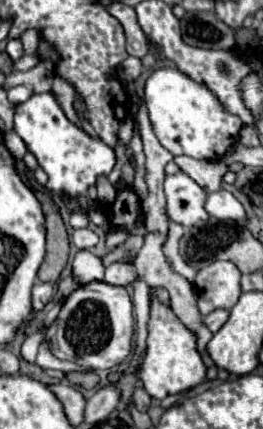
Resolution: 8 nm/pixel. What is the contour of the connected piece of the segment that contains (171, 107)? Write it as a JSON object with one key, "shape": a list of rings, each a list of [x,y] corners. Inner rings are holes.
{"shape":[[[158,68],[150,74],[144,88],[150,122],[160,144],[176,154],[186,154],[196,160],[222,160],[224,154],[238,142],[240,128],[244,126],[236,114],[230,114],[222,102],[202,82],[194,82],[178,68]]]}

